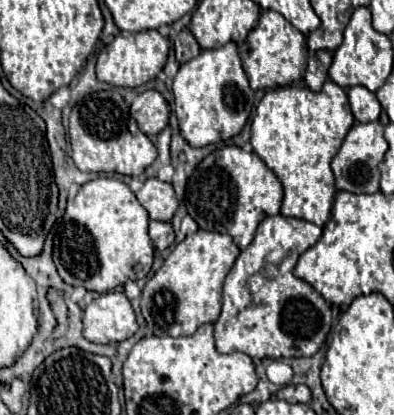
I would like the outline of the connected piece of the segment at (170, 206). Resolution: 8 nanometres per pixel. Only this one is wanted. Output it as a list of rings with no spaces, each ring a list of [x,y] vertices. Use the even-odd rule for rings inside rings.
[[[156,177],[148,179],[144,187],[136,193],[140,205],[148,211],[150,219],[154,221],[170,221],[176,213],[178,199],[174,195],[174,187],[170,183],[158,181]]]

